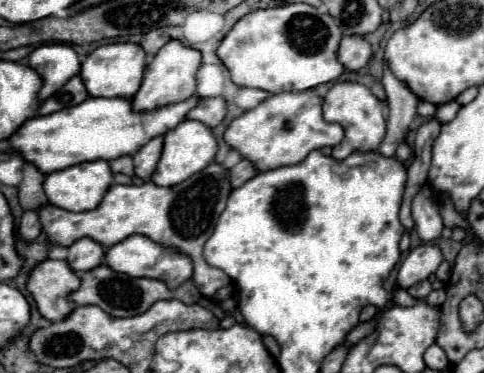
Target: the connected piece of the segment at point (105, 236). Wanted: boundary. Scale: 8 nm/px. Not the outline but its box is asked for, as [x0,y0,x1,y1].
[37,162,231,298]

